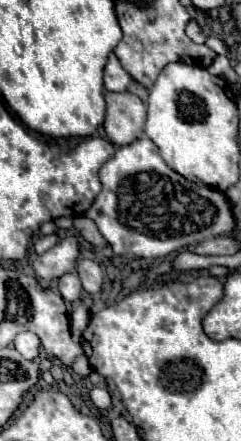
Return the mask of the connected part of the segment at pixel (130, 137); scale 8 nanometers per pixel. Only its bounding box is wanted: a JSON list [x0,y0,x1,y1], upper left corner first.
[103,92,147,146]

